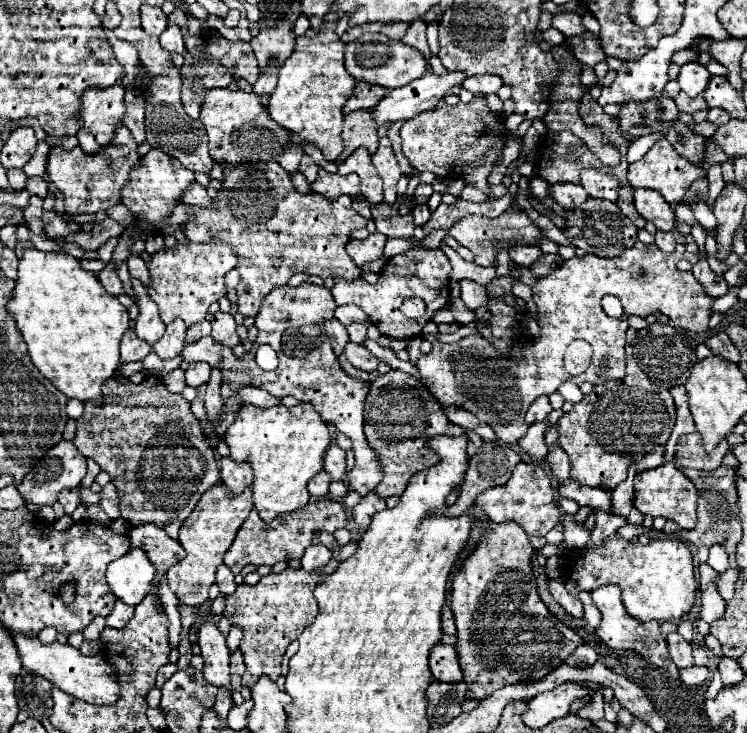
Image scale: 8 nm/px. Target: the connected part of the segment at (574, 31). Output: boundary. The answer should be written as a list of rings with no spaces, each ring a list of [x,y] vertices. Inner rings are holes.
[[[560,12],[552,16],[552,26],[556,30],[560,30],[564,36],[578,36],[584,34],[584,26],[582,26],[582,18],[574,12]]]

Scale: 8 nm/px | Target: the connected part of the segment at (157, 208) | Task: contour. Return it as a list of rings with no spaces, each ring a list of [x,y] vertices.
[[[150,150],[146,156],[142,156],[140,164],[132,168],[132,172],[128,174],[128,184],[124,184],[120,192],[120,202],[134,212],[136,220],[160,222],[178,204],[176,196],[180,196],[186,190],[186,186],[190,186],[192,182],[194,182],[194,172],[184,168],[176,158],[160,150]]]

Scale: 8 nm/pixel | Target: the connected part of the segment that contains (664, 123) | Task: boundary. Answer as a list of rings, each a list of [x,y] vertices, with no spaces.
[[[660,94],[656,96],[656,100],[644,100],[644,102],[632,102],[632,104],[624,104],[622,110],[616,116],[616,122],[620,126],[620,134],[626,140],[626,144],[630,146],[636,138],[652,134],[652,132],[662,132],[664,138],[674,146],[674,150],[684,156],[686,160],[690,160],[690,164],[708,170],[714,164],[724,164],[728,160],[728,156],[710,140],[710,138],[702,138],[690,132],[690,128],[680,122],[680,112],[674,104],[674,98],[670,98],[668,94]]]

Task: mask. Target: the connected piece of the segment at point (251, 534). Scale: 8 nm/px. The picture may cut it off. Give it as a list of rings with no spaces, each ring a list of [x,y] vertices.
[[[320,500],[312,506],[312,510],[296,510],[296,512],[284,514],[284,516],[278,516],[270,524],[262,522],[258,512],[252,510],[248,520],[242,524],[240,532],[236,534],[236,540],[232,542],[232,548],[228,548],[228,552],[224,554],[224,564],[234,574],[240,574],[240,570],[246,564],[274,566],[280,560],[300,558],[304,554],[304,550],[312,544],[324,544],[326,548],[332,550],[334,546],[338,546],[332,534],[338,528],[344,528],[344,526],[346,526],[346,512],[344,512],[342,504],[332,502],[332,500]]]

